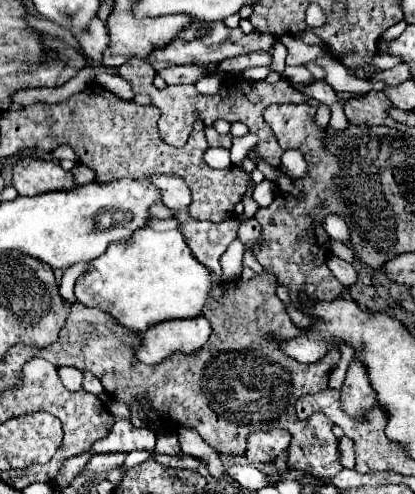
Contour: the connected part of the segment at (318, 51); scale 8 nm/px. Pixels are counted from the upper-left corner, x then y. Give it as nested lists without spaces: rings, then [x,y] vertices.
[[[310,30],[303,31],[296,35],[282,35],[280,40],[283,40],[281,43],[283,43],[288,50],[287,66],[301,66],[301,64],[305,64],[305,62],[314,61],[315,58],[323,54],[329,54],[329,56],[331,56],[329,50],[326,50],[327,47]]]

